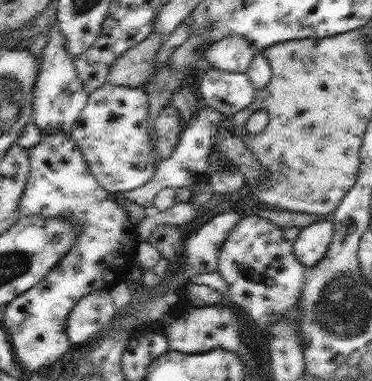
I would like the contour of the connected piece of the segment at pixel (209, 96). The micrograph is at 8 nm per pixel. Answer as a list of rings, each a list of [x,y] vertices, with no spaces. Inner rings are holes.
[[[210,69],[202,77],[200,97],[207,106],[232,116],[248,108],[256,98],[257,90],[247,73],[231,73]]]

